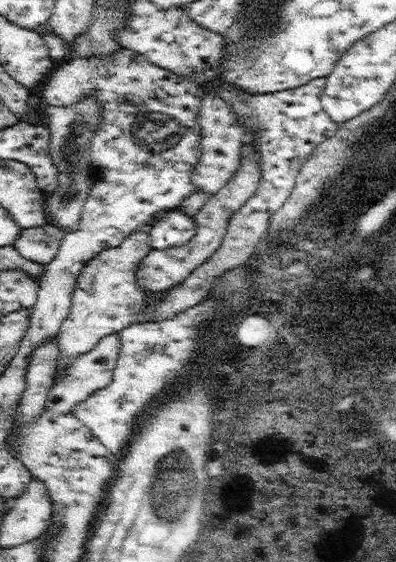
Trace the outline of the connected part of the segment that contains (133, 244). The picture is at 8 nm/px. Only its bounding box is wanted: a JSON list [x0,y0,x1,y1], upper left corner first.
[56,229,152,377]

